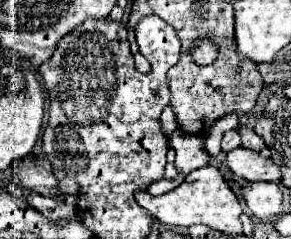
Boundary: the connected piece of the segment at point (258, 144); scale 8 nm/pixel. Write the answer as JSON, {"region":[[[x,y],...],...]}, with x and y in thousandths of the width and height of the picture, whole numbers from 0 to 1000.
{"region":[[[814,523],[814,548],[821,548],[821,565],[828,565],[828,607],[835,615],[849,615],[849,623],[863,623],[863,632],[897,632],[897,615],[911,607],[911,590],[869,548],[869,540],[856,540],[856,531],[842,531],[842,523]]]}

